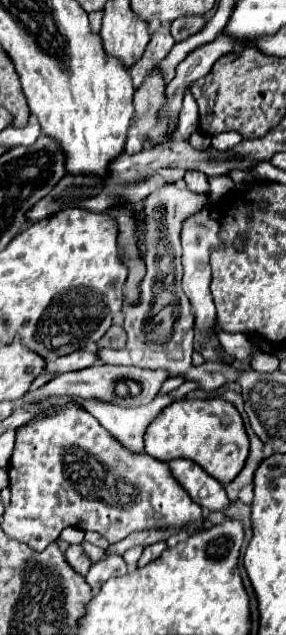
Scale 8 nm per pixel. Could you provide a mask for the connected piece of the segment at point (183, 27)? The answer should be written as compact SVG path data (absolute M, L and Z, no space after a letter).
M185 16L185 18L179 18L171 24L171 36L175 38L175 42L179 40L185 40L187 36L193 36L193 32L197 32L199 28L203 28L205 20L199 18L199 16Z

